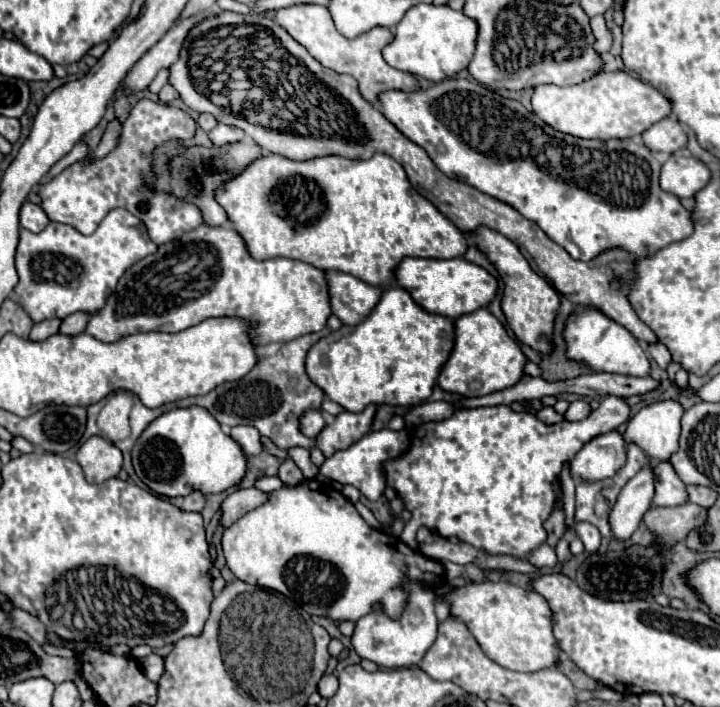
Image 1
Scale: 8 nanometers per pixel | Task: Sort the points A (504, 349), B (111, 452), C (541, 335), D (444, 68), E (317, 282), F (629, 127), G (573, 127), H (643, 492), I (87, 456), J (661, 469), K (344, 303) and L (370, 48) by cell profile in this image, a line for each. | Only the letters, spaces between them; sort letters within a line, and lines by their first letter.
A
B I
C
D
E
F G
H
J
K
L

